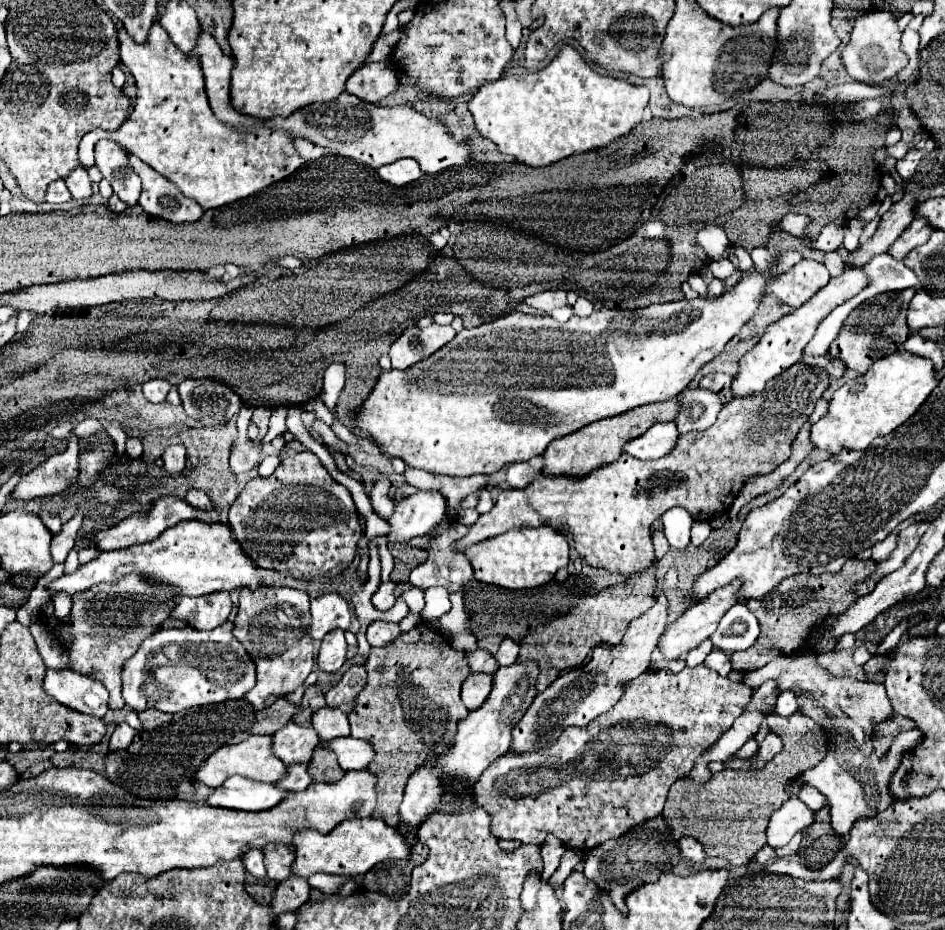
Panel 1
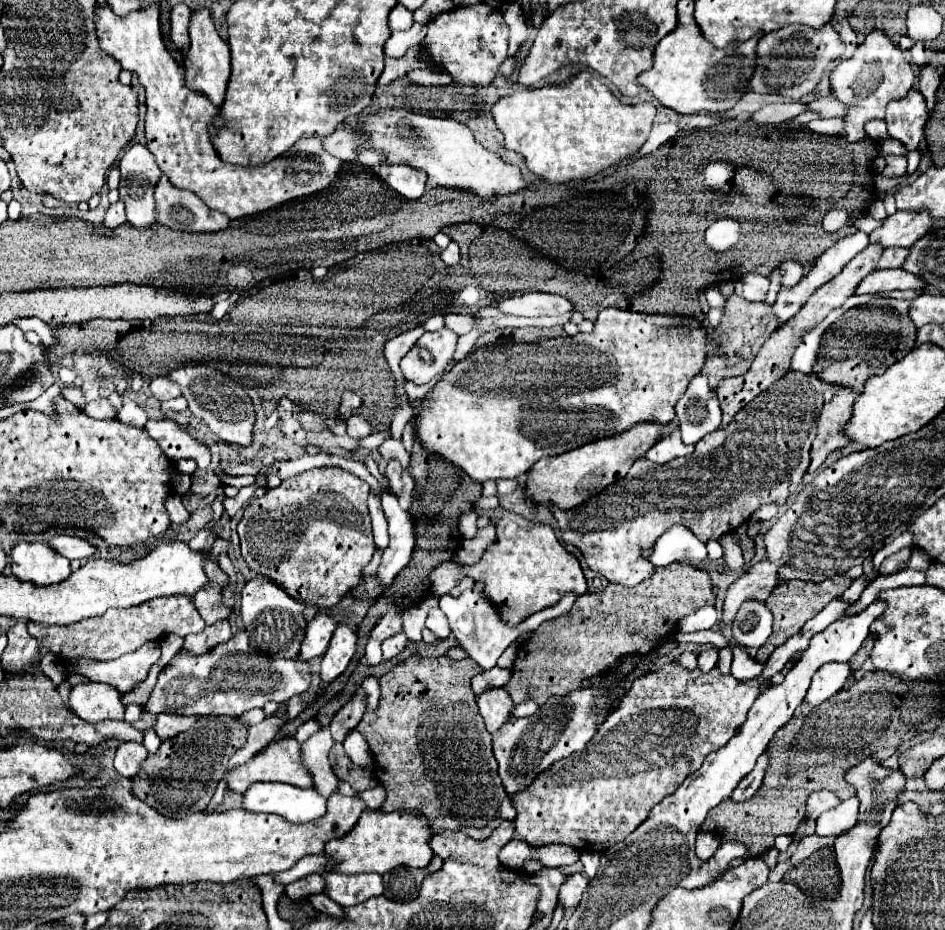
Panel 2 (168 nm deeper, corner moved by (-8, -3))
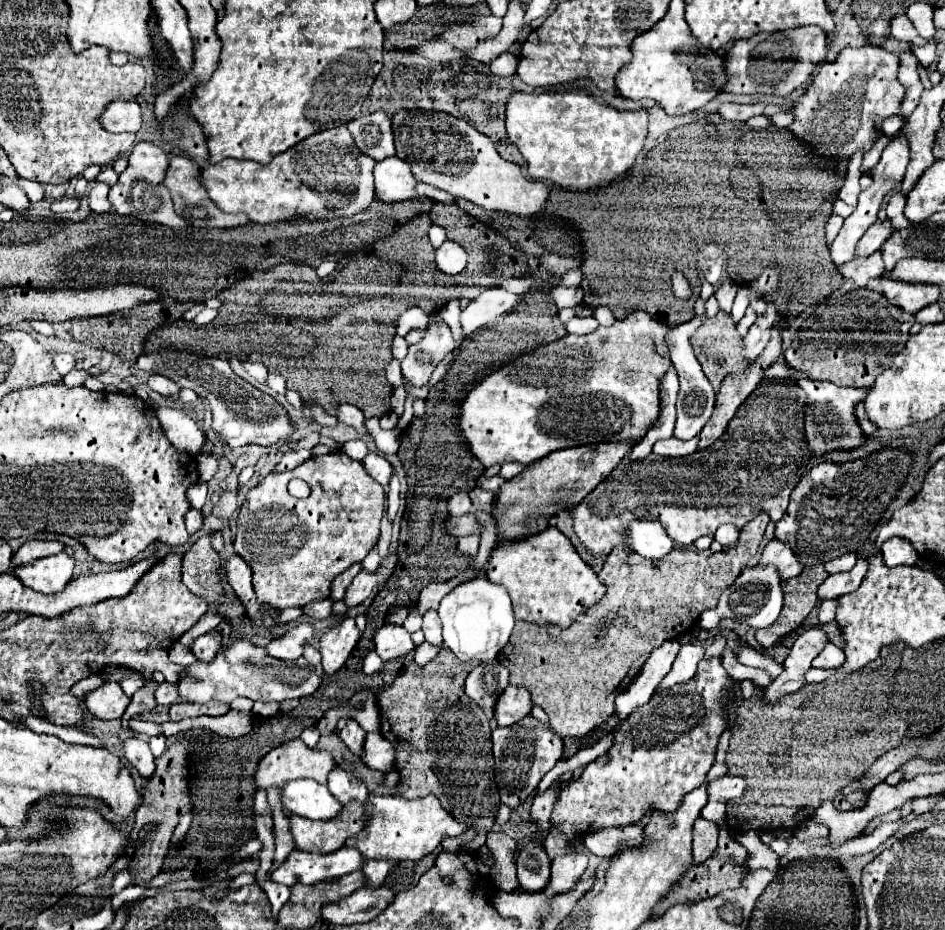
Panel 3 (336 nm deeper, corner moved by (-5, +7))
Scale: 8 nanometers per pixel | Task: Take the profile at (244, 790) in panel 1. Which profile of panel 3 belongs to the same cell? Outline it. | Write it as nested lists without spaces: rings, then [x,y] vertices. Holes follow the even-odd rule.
[[[311,779],[287,781],[281,787],[281,803],[287,813],[299,813],[307,819],[331,819],[341,809],[341,803],[329,793],[327,785]]]

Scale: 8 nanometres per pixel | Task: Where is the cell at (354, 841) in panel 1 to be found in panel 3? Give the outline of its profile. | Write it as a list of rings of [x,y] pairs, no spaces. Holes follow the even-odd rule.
[[[369,795],[363,805],[367,817],[365,827],[351,839],[345,841],[347,847],[355,847],[365,859],[387,859],[387,861],[419,861],[421,857],[433,853],[445,835],[457,837],[469,829],[469,825],[457,823],[439,803],[437,797],[423,799],[403,799],[395,795]]]

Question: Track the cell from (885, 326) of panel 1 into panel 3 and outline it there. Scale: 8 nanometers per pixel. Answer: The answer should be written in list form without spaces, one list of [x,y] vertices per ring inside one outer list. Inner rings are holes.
[[[803,329],[793,337],[793,347],[785,361],[817,381],[831,381],[841,387],[871,387],[875,377],[891,365],[893,357],[905,347],[909,333],[871,333],[871,331],[813,331]]]

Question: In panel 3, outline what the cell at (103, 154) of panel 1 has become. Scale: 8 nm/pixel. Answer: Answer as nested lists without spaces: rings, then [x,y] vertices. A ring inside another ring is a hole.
[[[147,141],[137,143],[129,155],[127,169],[119,175],[119,181],[109,191],[109,201],[111,201],[113,209],[119,215],[137,217],[147,223],[161,223],[161,225],[169,225],[169,227],[187,227],[187,221],[183,221],[183,217],[179,217],[173,211],[171,195],[163,187],[163,173],[167,169],[167,161],[169,159],[167,159],[165,151],[161,147],[157,147],[155,143],[147,143]]]

